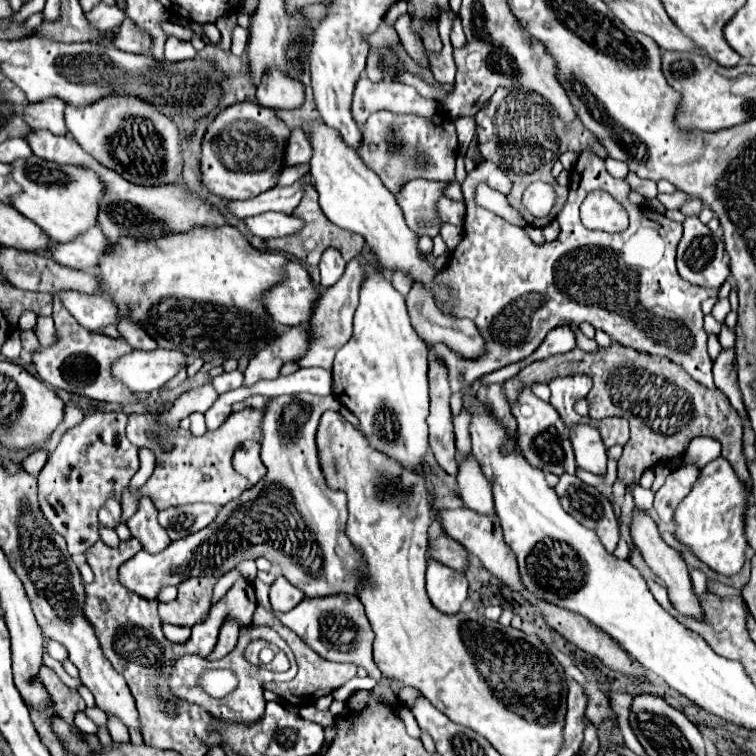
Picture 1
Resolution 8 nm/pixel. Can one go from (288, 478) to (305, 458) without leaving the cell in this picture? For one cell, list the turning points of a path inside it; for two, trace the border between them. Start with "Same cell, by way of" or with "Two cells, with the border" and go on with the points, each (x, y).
Same cell, by way of (298, 484), (297, 465)

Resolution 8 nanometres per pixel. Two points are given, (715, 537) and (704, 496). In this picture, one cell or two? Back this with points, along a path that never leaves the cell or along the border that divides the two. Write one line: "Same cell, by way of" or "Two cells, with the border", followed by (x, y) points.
Same cell, by way of (700, 536)

